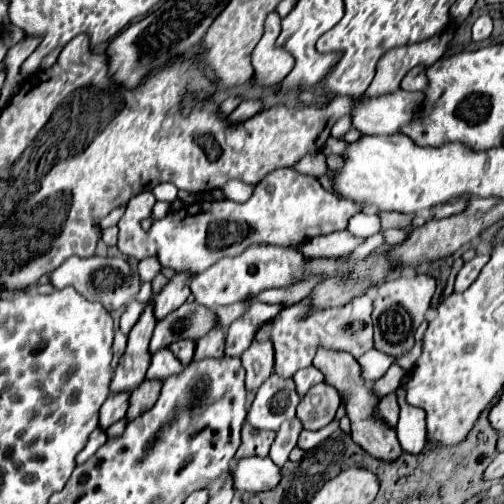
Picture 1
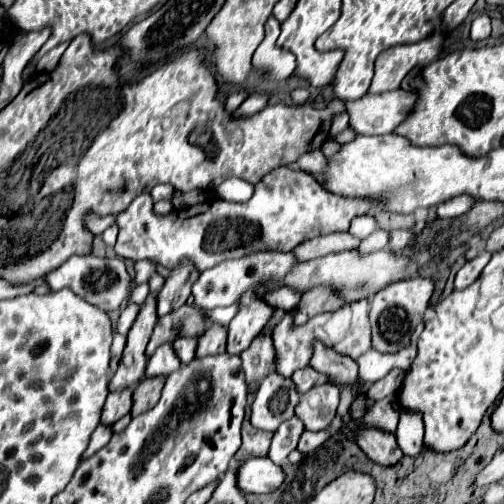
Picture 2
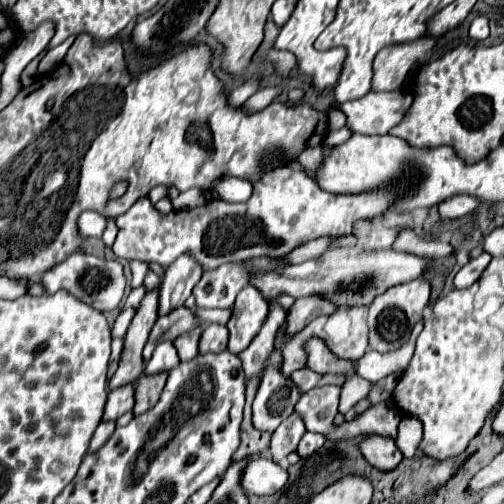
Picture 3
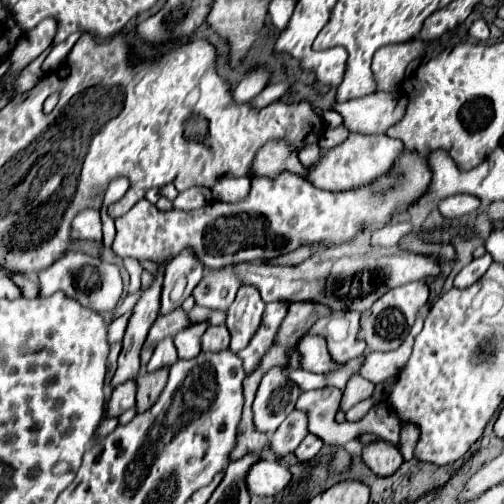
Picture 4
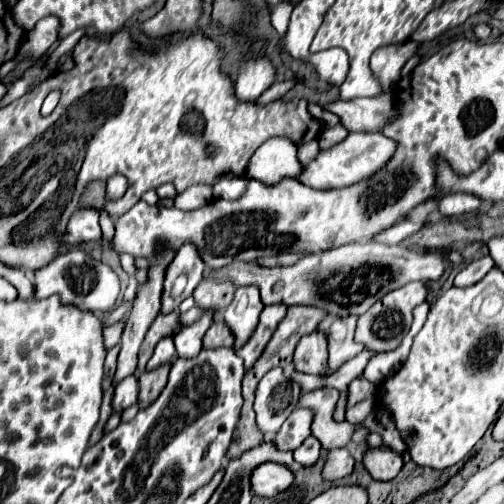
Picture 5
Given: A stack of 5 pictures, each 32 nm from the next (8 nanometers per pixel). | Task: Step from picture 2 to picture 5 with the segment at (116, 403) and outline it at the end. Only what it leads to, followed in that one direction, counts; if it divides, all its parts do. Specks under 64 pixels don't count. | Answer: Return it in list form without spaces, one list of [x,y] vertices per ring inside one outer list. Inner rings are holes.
[[[132,374],[132,376],[128,376],[128,380],[124,380],[116,386],[112,406],[114,406],[114,410],[126,410],[136,400],[138,400],[138,378]]]

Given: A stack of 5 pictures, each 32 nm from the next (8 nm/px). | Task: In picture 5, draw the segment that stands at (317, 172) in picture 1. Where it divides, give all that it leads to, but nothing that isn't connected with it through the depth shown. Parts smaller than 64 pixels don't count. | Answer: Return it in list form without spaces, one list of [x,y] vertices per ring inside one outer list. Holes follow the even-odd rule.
[[[314,138],[314,140],[310,140],[310,142],[302,142],[302,144],[298,146],[298,160],[300,160],[300,164],[308,164],[310,160],[316,158],[318,152],[320,152],[320,148],[318,148],[318,138]]]

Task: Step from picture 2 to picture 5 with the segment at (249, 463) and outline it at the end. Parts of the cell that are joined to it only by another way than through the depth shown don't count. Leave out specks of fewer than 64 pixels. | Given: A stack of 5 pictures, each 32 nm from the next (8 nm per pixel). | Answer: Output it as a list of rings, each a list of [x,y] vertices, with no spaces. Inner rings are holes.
[[[266,462],[252,472],[252,492],[258,496],[276,496],[292,486],[292,472],[276,462]]]

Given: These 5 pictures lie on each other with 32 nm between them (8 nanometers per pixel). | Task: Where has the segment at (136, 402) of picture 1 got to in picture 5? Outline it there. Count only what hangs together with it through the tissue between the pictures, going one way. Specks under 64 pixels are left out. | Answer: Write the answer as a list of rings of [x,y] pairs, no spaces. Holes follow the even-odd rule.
[[[162,364],[160,368],[154,368],[150,372],[140,374],[140,378],[138,378],[138,384],[140,384],[140,394],[138,394],[140,408],[150,406],[158,398],[158,394],[166,386],[168,372],[170,372],[170,364]]]

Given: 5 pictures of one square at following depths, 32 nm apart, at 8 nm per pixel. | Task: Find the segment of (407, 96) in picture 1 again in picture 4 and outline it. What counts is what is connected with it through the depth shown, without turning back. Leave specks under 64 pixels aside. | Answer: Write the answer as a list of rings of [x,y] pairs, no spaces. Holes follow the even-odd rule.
[[[376,92],[356,100],[336,102],[332,110],[336,110],[344,118],[344,126],[350,132],[384,134],[386,128],[390,128],[404,116],[406,104],[408,100],[398,94]]]

